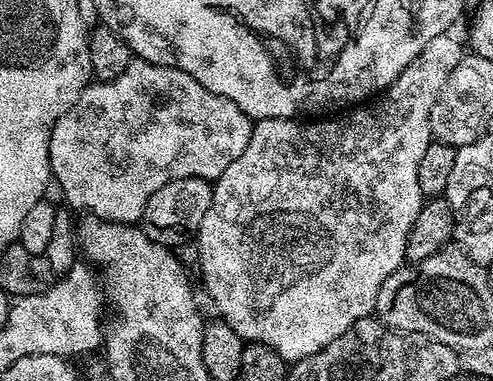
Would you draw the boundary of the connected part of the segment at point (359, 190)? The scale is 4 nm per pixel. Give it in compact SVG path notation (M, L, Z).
M446 32L438 35L438 39L430 39L430 43L426 43L426 47L422 47L419 55L412 60L410 67L406 67L406 71L402 71L402 75L398 75L398 79L394 79L388 89L363 107L329 116L332 117L329 121L283 117L253 124L246 151L242 151L242 155L238 155L238 159L234 159L234 163L230 163L230 167L226 167L226 171L222 171L222 175L216 178L212 187L210 211L206 211L206 219L202 219L200 230L194 238L196 257L200 260L200 273L204 276L204 289L208 292L213 307L220 312L217 314L230 327L234 327L234 331L238 331L243 341L262 343L278 351L285 363L295 363L322 351L326 343L338 339L342 331L354 327L358 319L369 316L375 310L382 283L386 283L386 279L405 264L406 239L426 200L424 192L418 187L418 163L422 163L426 147L434 144L430 131L430 110L434 107L434 99L438 99L438 91L442 91L446 84L450 71L458 67L458 63L466 56L465 46L463 49L459 39L452 36L451 32Z

